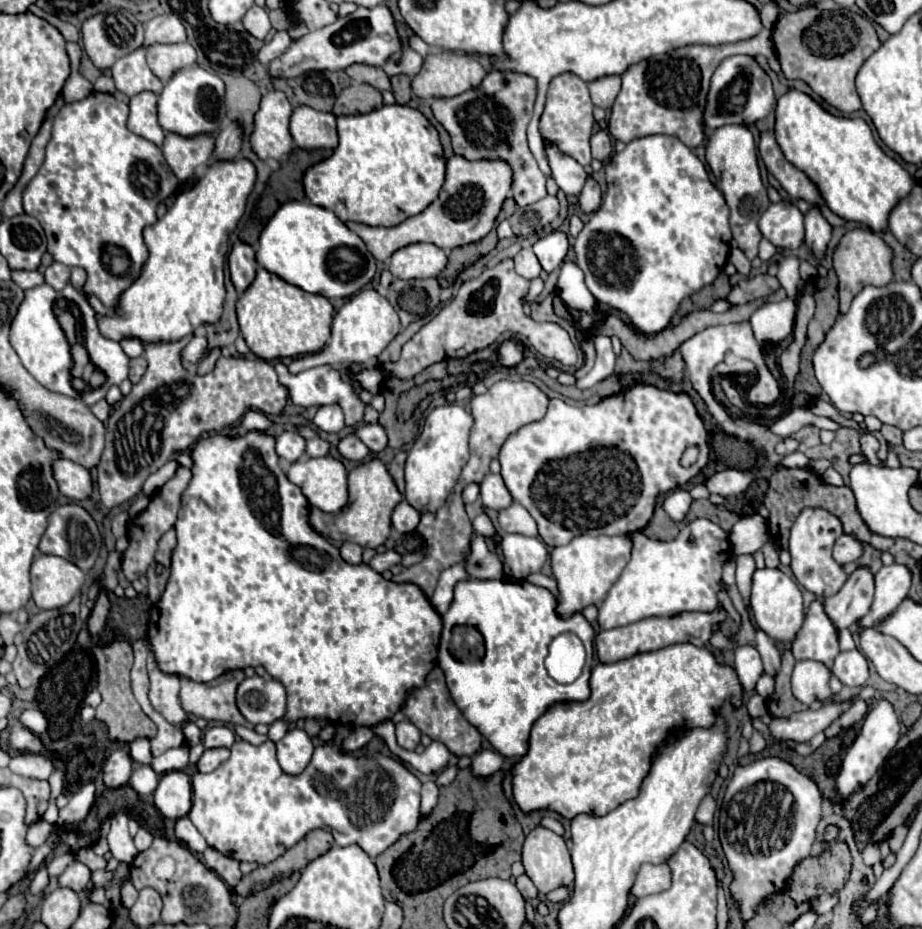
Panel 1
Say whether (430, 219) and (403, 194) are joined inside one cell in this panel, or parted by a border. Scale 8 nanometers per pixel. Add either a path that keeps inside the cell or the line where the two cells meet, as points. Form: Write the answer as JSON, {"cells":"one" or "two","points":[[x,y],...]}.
{"cells":"two","points":[[346,224],[354,222],[372,227],[390,228],[400,225],[408,217],[419,215],[438,198],[442,185],[444,185],[446,180],[447,159]]}

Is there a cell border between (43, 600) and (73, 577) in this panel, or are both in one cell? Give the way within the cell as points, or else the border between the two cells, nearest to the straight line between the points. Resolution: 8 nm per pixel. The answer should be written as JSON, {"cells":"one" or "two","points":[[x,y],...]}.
{"cells":"one","points":[[62,590]]}

